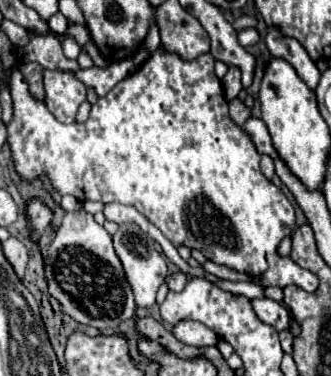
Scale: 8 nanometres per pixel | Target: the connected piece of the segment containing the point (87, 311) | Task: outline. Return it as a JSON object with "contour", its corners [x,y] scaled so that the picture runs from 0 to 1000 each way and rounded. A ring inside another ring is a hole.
{"contour":[[[257,556],[196,572],[166,636],[136,662],[130,689],[148,779],[227,854],[287,875],[323,875],[360,870],[360,859],[402,843],[414,811],[402,801],[402,774],[384,753],[372,705],[341,662],[341,636]]]}

